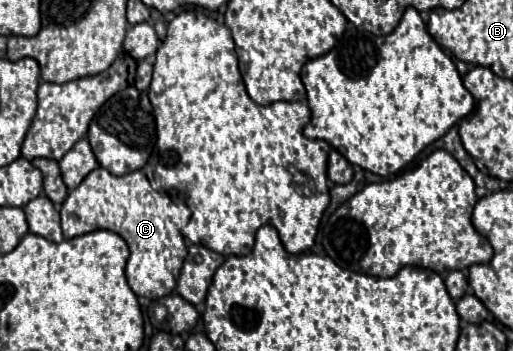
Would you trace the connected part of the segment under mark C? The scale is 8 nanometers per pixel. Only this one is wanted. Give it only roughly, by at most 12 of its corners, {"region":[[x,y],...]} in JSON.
{"region":[[94,169],[62,203],[66,239],[108,229],[138,297],[176,289],[188,205],[142,170]]}

